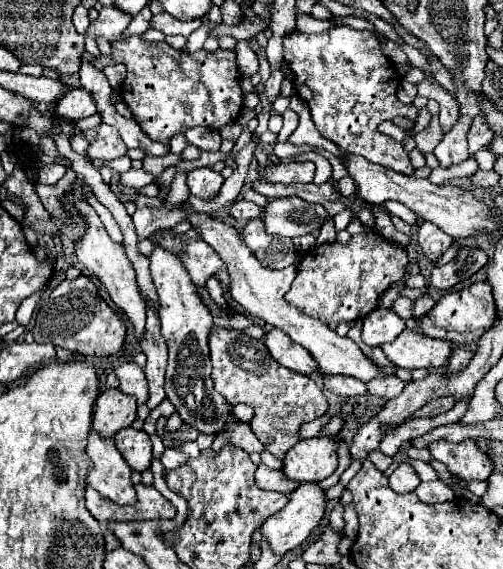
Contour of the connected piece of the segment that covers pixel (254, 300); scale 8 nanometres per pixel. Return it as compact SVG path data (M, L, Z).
M191 212L189 222L191 222L193 228L199 230L201 238L209 246L213 246L213 250L225 260L229 276L231 276L231 296L233 296L235 302L239 302L243 306L245 312L249 312L251 316L255 316L255 318L259 318L259 320L263 320L271 326L281 328L293 342L307 348L311 352L311 356L315 358L315 362L319 364L319 368L327 374L347 374L347 376L359 378L363 382L369 382L373 378L387 378L389 376L385 372L385 368L379 366L377 362L373 362L369 356L365 356L361 352L361 348L351 338L339 336L335 330L331 330L323 322L315 322L313 318L307 318L301 310L295 310L295 306L285 302L283 294L289 290L291 282L295 280L297 266L287 266L283 270L265 268L251 254L251 250L247 250L247 246L239 238L239 232L233 226L227 226L219 220L213 220L207 214Z

